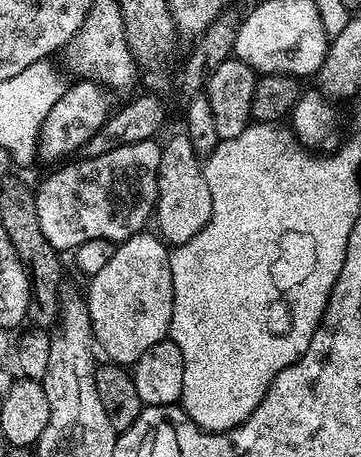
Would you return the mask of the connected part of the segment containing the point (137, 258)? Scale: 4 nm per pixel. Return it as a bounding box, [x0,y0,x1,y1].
[86,232,174,367]

